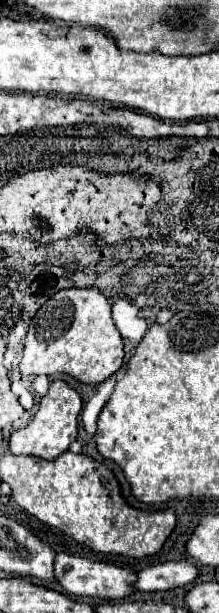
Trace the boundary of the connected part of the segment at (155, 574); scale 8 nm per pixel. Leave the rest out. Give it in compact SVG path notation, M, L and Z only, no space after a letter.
M187 560L177 562L165 562L147 566L137 574L135 588L139 592L157 592L157 590L173 590L183 588L185 584L191 584L199 576L199 570L195 564Z

